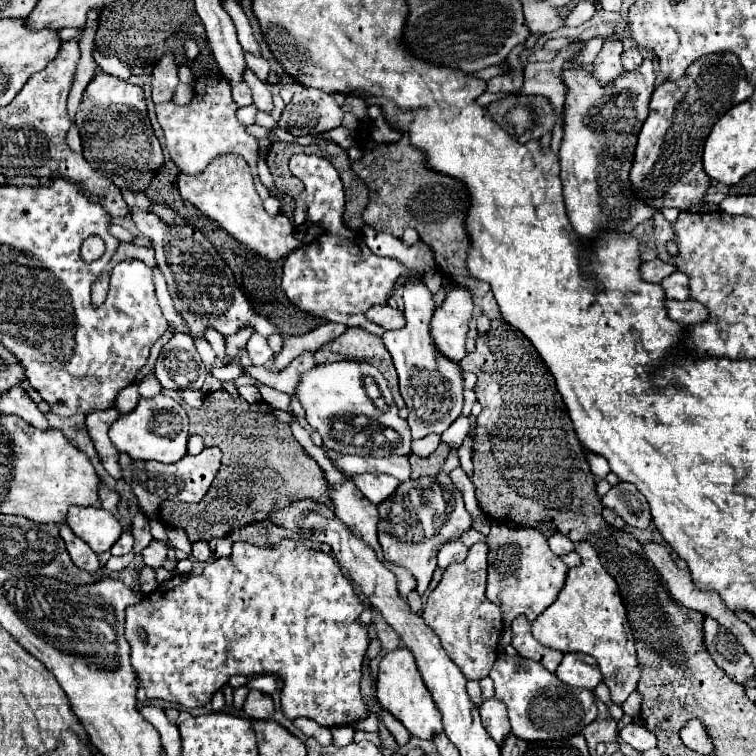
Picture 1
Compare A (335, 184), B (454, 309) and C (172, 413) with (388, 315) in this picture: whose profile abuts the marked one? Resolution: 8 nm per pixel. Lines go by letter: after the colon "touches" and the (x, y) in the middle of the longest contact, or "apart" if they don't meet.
A: touches (375, 305)
B: apart
C: apart

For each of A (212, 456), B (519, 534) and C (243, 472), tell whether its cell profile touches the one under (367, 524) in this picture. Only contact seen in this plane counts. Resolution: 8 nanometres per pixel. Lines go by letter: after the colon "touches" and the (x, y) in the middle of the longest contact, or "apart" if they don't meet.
A: apart
B: apart
C: touches (328, 493)

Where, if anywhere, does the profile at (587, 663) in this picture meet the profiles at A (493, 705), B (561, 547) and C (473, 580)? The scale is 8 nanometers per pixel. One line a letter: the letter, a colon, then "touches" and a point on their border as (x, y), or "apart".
A: apart
B: apart
C: apart

